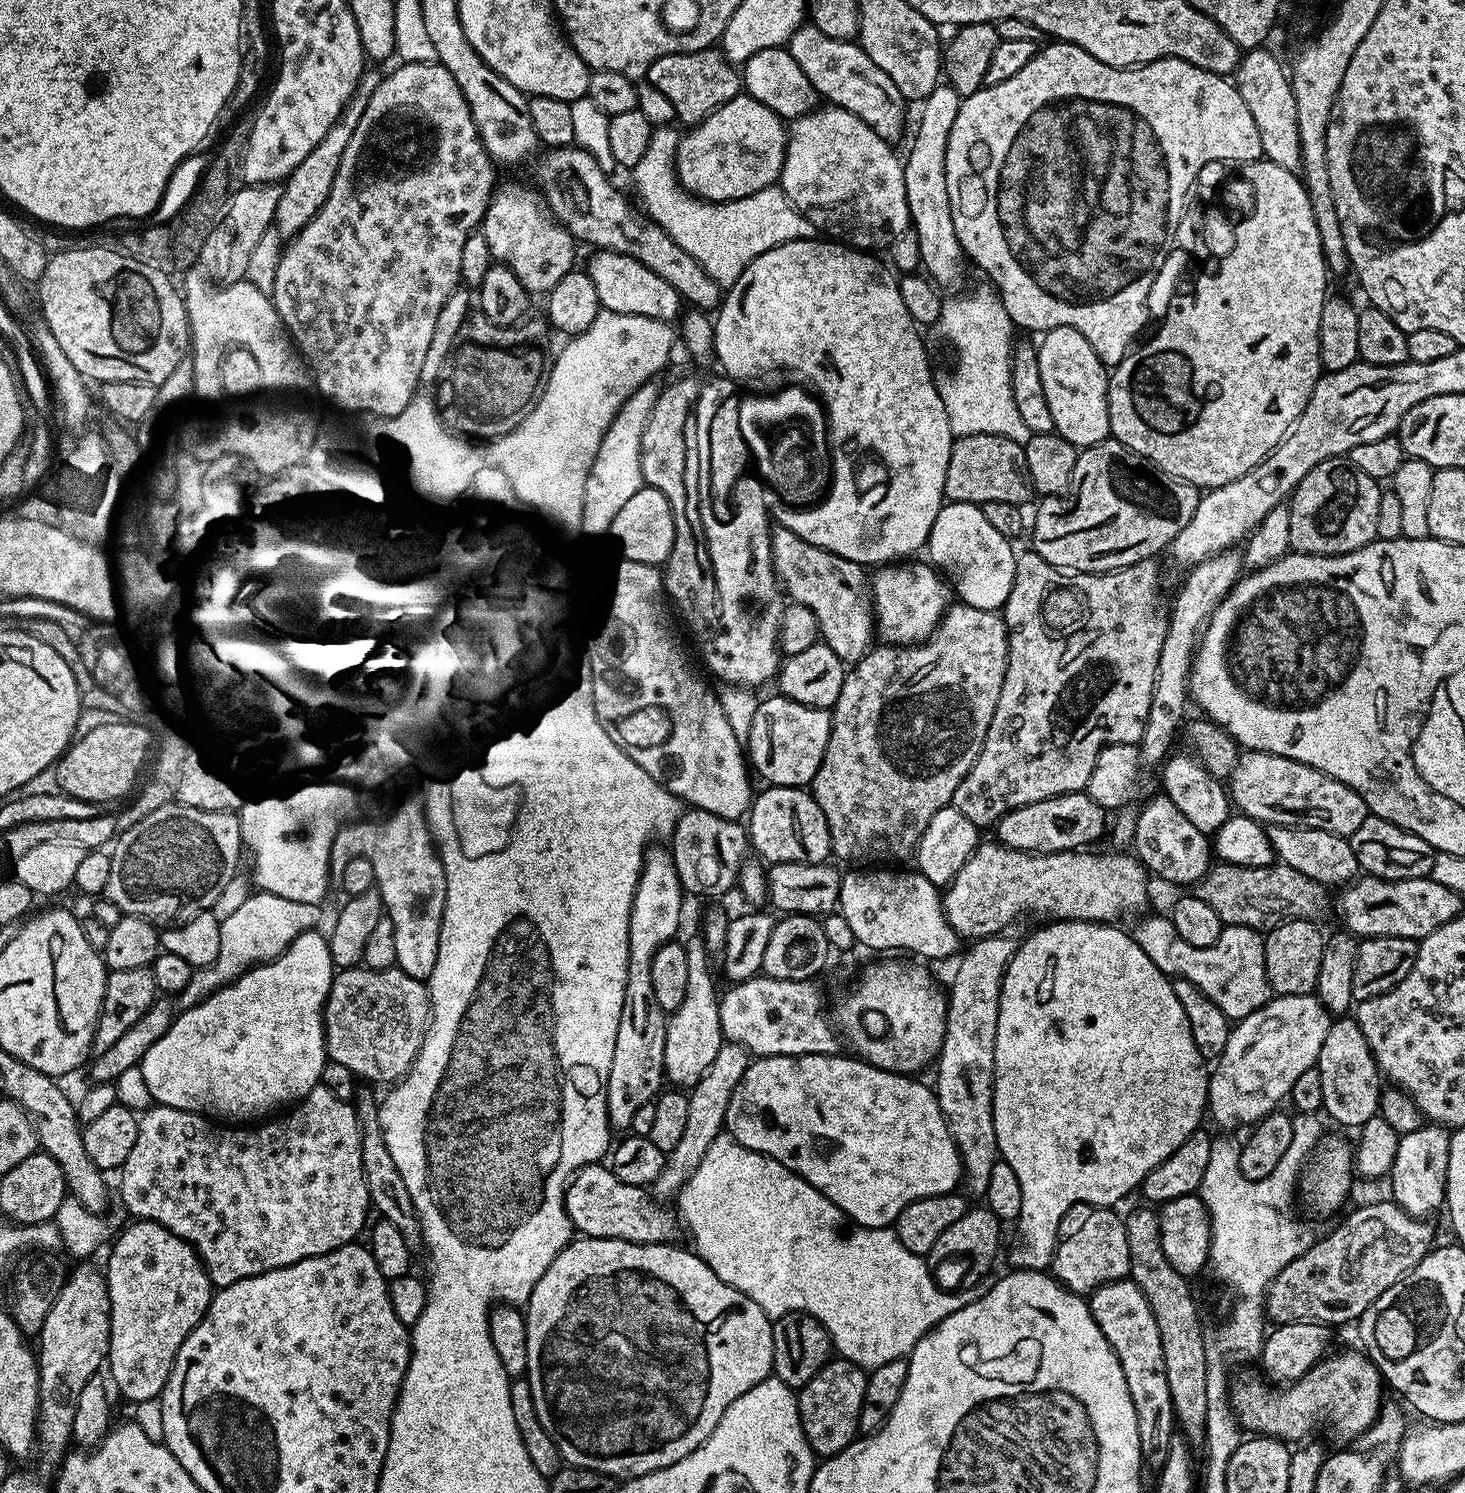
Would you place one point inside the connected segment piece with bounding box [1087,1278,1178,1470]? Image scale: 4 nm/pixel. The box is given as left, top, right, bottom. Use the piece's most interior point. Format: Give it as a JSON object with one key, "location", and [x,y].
{"location":[1120,1308]}

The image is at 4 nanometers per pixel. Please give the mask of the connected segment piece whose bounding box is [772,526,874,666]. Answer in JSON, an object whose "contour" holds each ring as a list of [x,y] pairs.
{"contour":[[[776,526],[772,529],[772,566],[783,591],[814,614],[823,643],[828,644],[845,665],[857,664],[874,644],[870,576],[865,565],[850,562],[850,558],[814,546],[788,528]]]}

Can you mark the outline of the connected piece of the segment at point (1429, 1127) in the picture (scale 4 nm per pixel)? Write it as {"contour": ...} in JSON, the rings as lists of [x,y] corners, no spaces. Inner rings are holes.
{"contour":[[[1431,1122],[1423,1126],[1397,1139],[1396,1153],[1390,1162],[1391,1199],[1413,1218],[1432,1218],[1428,1216],[1445,1207],[1448,1194],[1449,1129]]]}

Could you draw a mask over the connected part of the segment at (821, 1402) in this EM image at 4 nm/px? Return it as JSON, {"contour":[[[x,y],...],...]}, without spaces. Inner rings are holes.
{"contour":[[[833,1358],[825,1368],[818,1370],[818,1374],[814,1374],[814,1378],[810,1378],[810,1382],[806,1382],[804,1387],[799,1389],[802,1430],[817,1457],[836,1456],[857,1439],[867,1381],[868,1372],[865,1369],[850,1363],[849,1360]]]}

